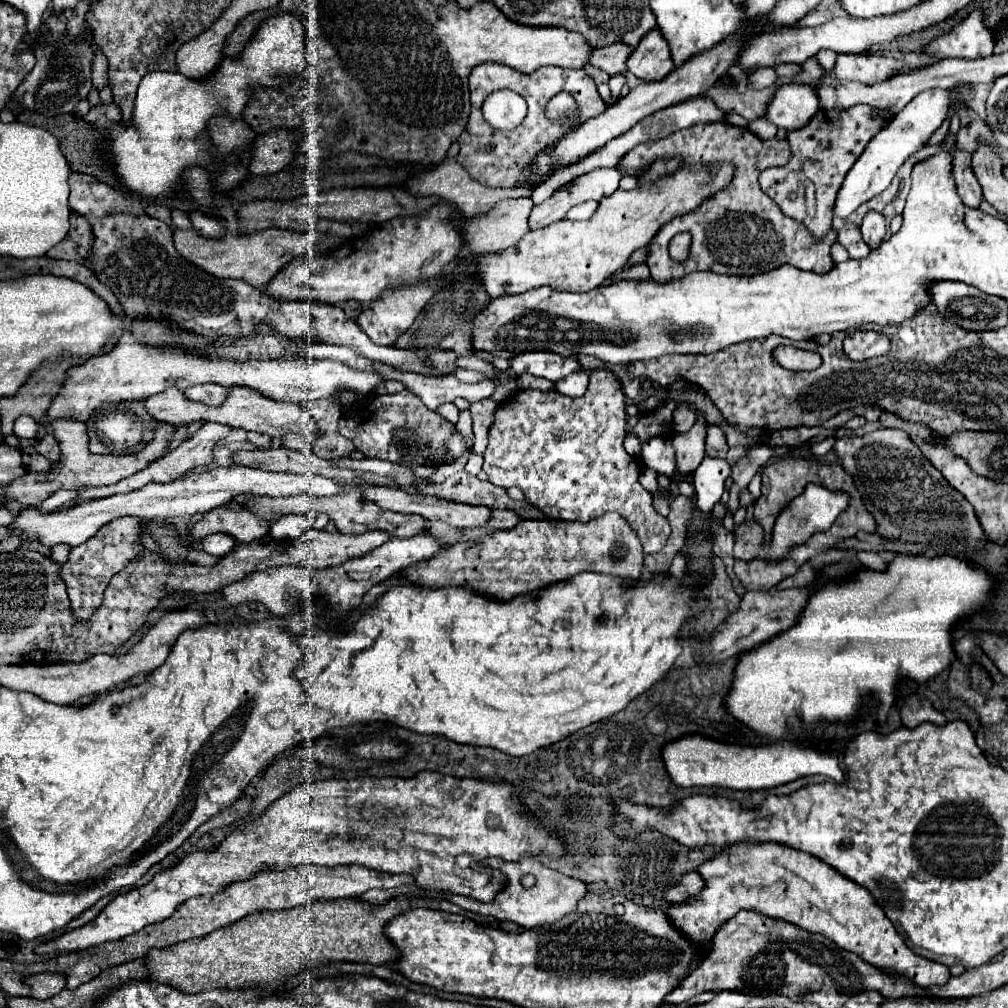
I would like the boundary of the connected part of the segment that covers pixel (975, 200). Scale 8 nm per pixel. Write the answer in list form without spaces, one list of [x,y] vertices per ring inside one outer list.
[[[956,149],[954,153],[954,179],[956,179],[956,187],[958,187],[958,195],[962,199],[962,203],[966,207],[978,207],[982,201],[982,189],[970,169],[970,159],[972,153]]]

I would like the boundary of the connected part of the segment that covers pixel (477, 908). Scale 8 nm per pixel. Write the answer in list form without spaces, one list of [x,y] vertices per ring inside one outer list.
[[[526,857],[520,863],[506,863],[502,859],[488,859],[486,863],[508,875],[508,887],[502,889],[494,897],[492,903],[478,903],[470,897],[446,897],[446,899],[456,903],[462,909],[472,911],[472,913],[490,915],[490,917],[496,917],[500,921],[512,921],[520,927],[532,929],[532,927],[538,927],[542,923],[554,923],[554,921],[562,919],[566,913],[570,913],[576,907],[576,903],[588,891],[582,881],[568,877],[568,875],[562,875],[554,869],[548,869],[536,857]]]

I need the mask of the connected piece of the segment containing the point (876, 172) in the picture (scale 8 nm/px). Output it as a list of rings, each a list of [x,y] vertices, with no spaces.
[[[930,89],[918,93],[882,131],[874,135],[874,139],[868,143],[860,159],[854,163],[854,167],[848,171],[838,197],[834,205],[834,213],[840,217],[848,217],[860,203],[866,203],[874,195],[882,193],[890,187],[896,171],[902,167],[902,163],[916,151],[924,147],[928,137],[944,123],[946,113],[950,107],[950,91],[946,89]]]

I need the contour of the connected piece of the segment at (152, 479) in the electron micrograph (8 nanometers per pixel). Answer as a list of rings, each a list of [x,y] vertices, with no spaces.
[[[204,423],[194,435],[192,439],[184,441],[178,449],[170,451],[168,455],[164,455],[162,459],[156,459],[152,461],[146,469],[138,471],[136,475],[128,477],[128,479],[122,479],[114,485],[108,485],[108,487],[84,487],[80,489],[80,497],[76,499],[76,503],[80,501],[90,501],[90,499],[100,499],[100,497],[110,497],[110,495],[116,495],[116,493],[130,493],[130,491],[136,491],[136,489],[142,489],[146,483],[168,483],[168,481],[174,481],[174,479],[180,479],[184,477],[184,473],[192,467],[198,467],[198,465],[208,465],[212,461],[212,447],[222,441],[234,427],[230,425],[222,425],[222,423]]]

